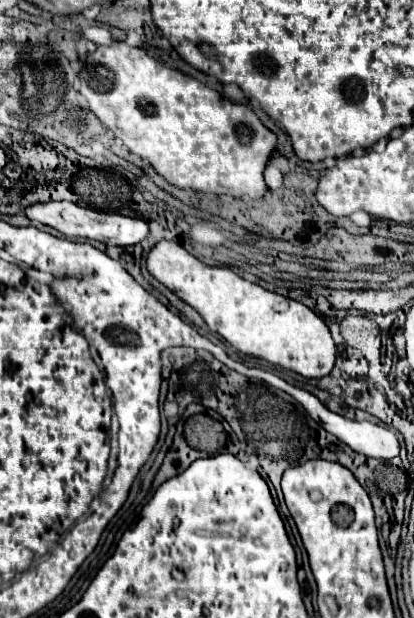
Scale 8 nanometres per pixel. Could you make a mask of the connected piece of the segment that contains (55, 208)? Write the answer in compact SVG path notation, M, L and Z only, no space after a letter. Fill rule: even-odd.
M45 201L45 203L33 203L25 207L25 215L31 221L37 221L41 225L53 227L55 231L63 233L65 237L77 237L77 239L93 239L103 241L107 245L135 245L141 243L149 235L149 227L143 219L125 217L119 213L103 213L97 209L85 209L71 203L71 201Z

